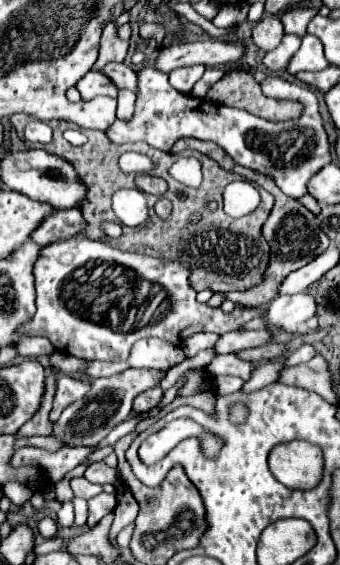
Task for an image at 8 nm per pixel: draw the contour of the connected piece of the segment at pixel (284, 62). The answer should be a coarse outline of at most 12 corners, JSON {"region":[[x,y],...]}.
{"region":[[284,35],[276,51],[266,53],[264,65],[270,71],[286,69],[300,49],[300,37]]}

